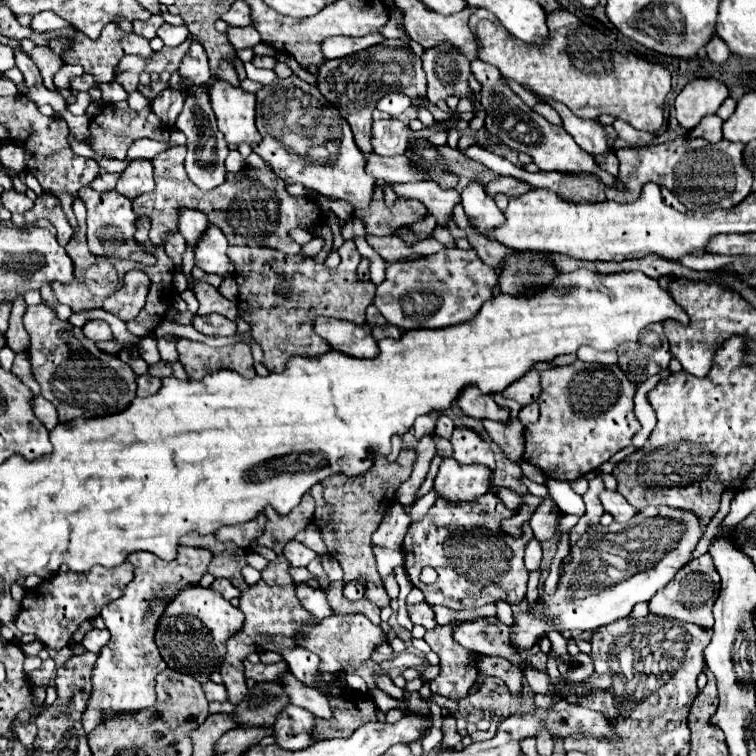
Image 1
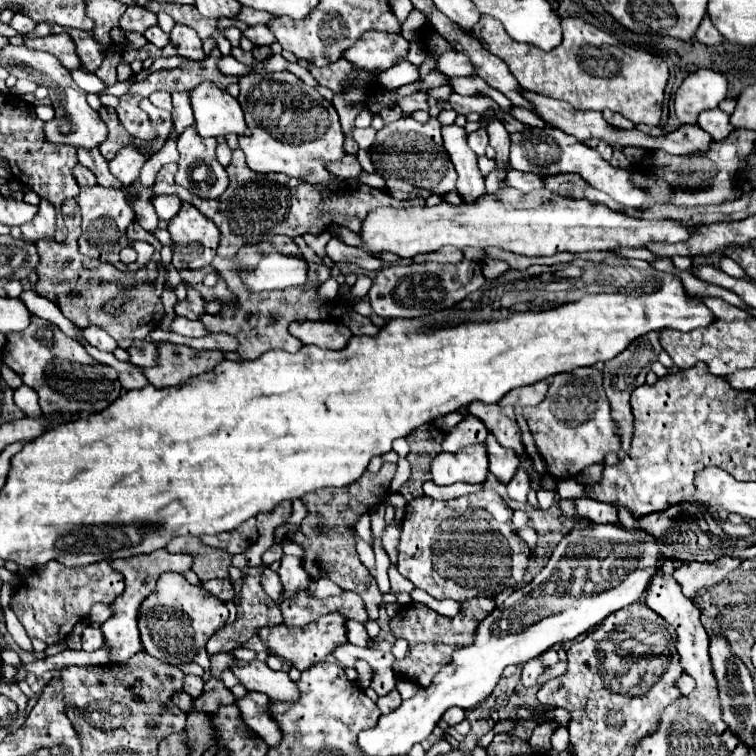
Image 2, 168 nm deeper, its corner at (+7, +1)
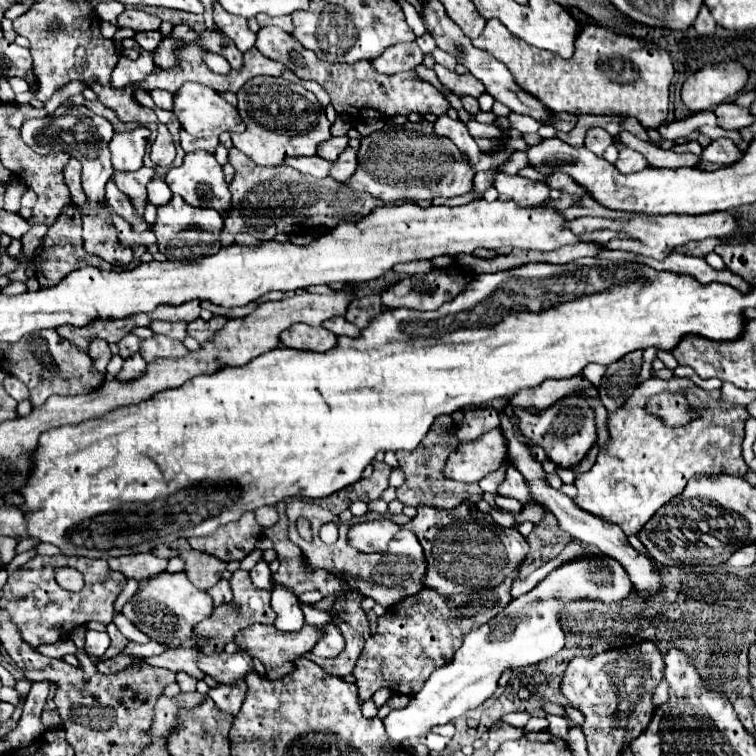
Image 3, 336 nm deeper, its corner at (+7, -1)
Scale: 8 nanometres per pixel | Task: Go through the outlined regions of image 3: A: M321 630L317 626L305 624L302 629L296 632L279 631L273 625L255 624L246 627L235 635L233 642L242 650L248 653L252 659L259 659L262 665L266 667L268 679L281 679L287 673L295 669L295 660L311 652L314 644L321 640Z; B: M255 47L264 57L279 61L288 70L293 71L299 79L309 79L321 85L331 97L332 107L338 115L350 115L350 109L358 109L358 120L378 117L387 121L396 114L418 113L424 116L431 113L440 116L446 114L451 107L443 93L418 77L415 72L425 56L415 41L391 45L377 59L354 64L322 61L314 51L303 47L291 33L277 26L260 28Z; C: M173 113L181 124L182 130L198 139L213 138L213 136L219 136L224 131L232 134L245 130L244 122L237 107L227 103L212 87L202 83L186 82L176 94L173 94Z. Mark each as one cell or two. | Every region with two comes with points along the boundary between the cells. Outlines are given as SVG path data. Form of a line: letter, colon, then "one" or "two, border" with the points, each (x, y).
A: one
B: two, border (372, 60), (371, 64), (379, 72), (385, 74), (408, 70), (414, 71)
C: one

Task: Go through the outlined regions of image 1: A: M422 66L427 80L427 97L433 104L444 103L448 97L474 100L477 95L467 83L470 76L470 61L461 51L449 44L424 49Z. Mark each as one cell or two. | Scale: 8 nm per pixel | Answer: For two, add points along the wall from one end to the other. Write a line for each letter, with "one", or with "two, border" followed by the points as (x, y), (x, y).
A: one

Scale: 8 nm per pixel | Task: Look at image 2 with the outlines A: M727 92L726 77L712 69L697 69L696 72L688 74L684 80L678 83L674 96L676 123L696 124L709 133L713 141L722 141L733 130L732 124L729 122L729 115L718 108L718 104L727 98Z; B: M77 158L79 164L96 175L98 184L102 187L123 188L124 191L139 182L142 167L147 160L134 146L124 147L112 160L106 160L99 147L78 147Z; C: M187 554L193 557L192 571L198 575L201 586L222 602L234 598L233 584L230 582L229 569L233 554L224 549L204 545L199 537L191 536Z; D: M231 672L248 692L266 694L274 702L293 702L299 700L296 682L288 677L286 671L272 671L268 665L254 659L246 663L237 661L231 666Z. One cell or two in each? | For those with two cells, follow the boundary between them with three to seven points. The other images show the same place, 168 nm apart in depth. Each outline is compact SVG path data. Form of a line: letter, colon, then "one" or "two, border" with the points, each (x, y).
A: two, border (717, 108), (704, 110), (696, 118), (696, 123)
B: two, border (109, 160), (109, 172), (121, 187)
C: two, border (201, 582), (215, 578), (225, 578), (229, 582)
D: one

